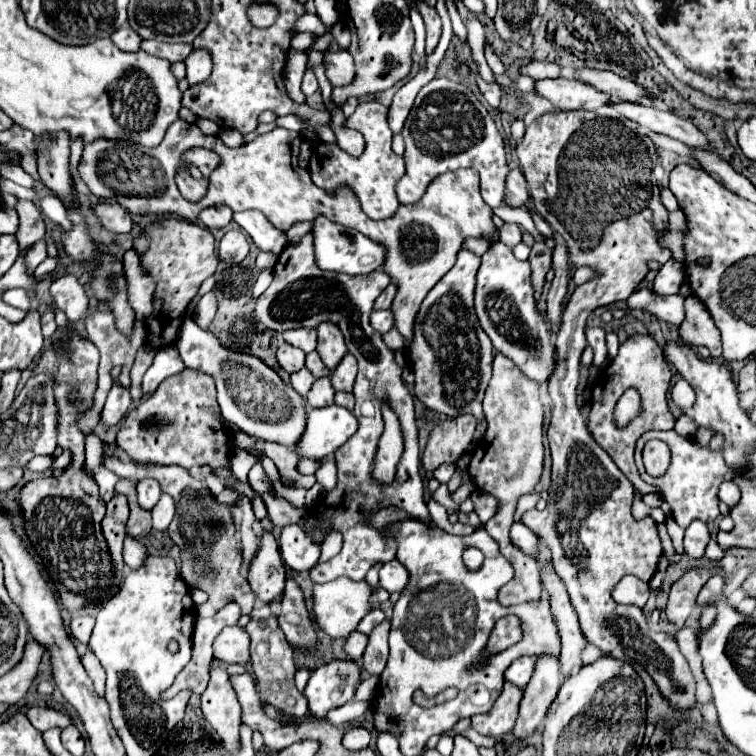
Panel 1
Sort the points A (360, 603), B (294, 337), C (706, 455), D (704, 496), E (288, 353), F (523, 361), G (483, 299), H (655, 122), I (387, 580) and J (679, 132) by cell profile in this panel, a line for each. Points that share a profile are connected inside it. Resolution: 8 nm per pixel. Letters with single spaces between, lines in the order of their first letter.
A
B
C D
E
F G
H J
I

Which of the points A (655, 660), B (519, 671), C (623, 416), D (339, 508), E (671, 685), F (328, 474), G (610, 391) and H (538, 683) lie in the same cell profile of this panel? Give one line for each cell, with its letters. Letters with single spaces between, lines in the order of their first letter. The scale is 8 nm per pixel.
A E
B
C
D
F
G
H

